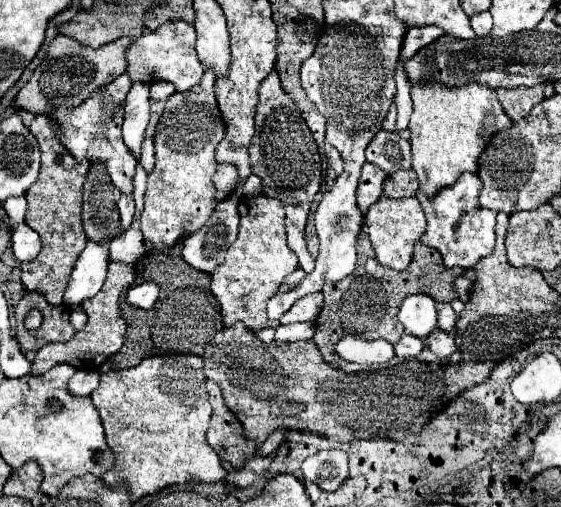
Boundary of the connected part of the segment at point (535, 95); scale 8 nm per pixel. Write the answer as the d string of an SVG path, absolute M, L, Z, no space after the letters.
M539 84L535 88L519 86L513 90L499 88L499 102L511 120L523 120L529 116L531 108L543 100L543 90L545 84Z

